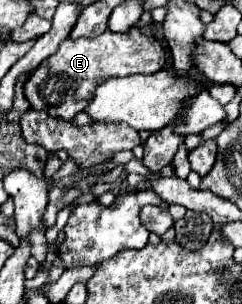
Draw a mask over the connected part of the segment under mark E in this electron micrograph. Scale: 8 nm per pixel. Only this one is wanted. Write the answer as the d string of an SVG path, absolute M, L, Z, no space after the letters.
M137 27L125 33L103 31L97 37L81 37L81 39L65 39L59 51L45 59L37 71L25 83L25 97L37 111L47 111L49 115L63 117L65 121L73 119L79 111L85 109L89 97L95 87L111 77L127 77L135 73L151 75L157 73L165 65L165 53L157 39L145 37Z

